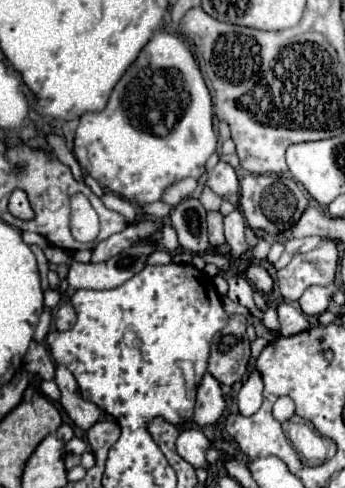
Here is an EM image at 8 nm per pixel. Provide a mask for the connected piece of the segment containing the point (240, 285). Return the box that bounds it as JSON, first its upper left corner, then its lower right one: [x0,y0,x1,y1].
[227,275,263,318]

